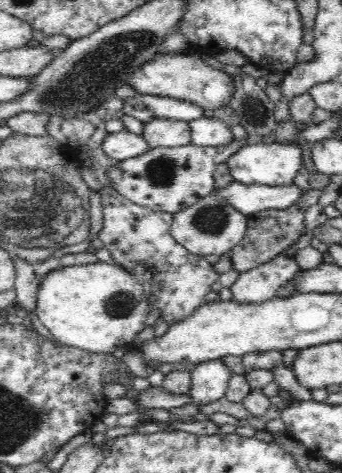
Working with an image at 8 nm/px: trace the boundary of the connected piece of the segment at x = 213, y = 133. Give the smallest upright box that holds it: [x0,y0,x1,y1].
[189,116,234,147]

